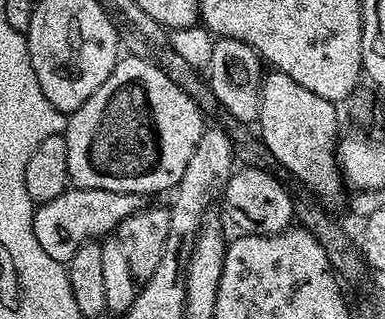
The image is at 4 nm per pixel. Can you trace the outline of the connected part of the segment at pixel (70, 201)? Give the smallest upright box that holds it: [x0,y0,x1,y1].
[33,186,142,265]

